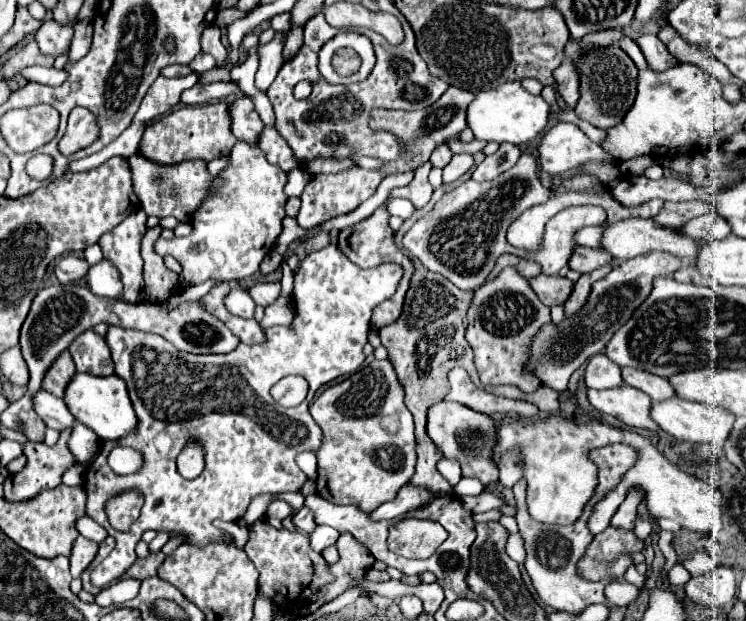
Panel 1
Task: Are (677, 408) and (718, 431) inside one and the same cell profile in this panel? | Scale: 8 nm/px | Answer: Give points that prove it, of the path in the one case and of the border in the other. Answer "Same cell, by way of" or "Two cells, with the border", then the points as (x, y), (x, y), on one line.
Same cell, by way of (696, 422)

